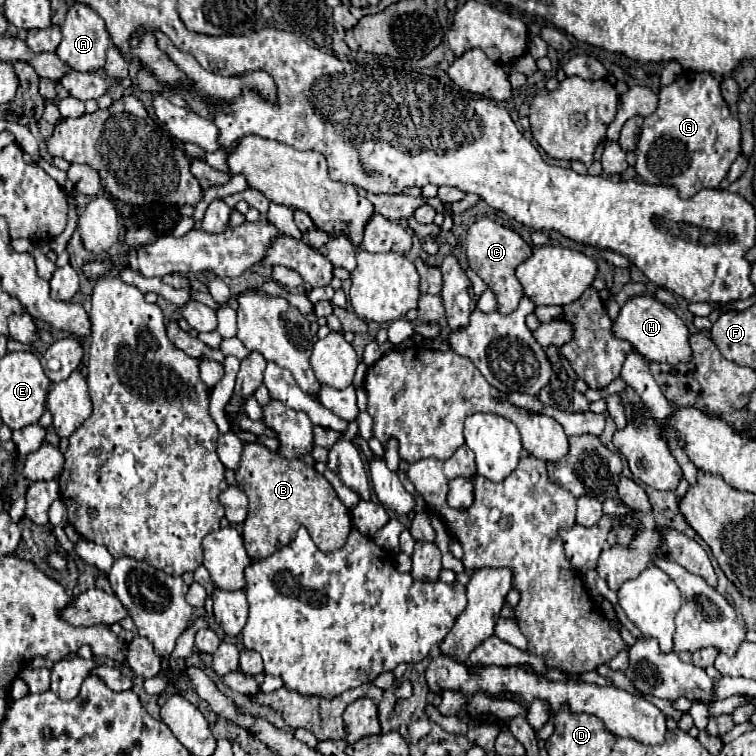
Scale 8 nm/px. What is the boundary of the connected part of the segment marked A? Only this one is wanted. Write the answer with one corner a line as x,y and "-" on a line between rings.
73,3
67,11
67,19
65,23
61,25
61,43
57,47
57,55
63,63
67,63
71,69
75,71
97,71
105,65
105,55
107,55
107,49
109,49
109,43
111,43
111,37
105,29
105,23
103,19
85,3

